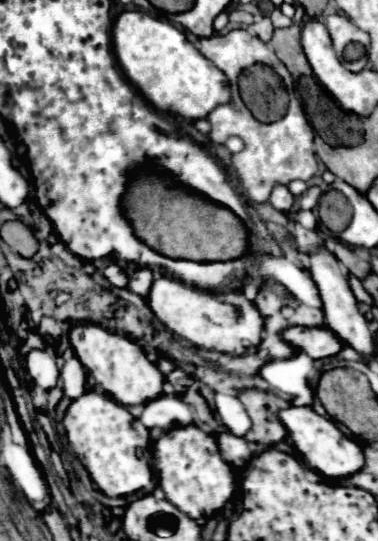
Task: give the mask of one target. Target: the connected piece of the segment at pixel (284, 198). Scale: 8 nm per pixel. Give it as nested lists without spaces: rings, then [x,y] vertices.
[[[276,185],[276,189],[272,189],[270,193],[270,205],[282,213],[288,213],[294,205],[294,195],[288,191],[286,185]]]

